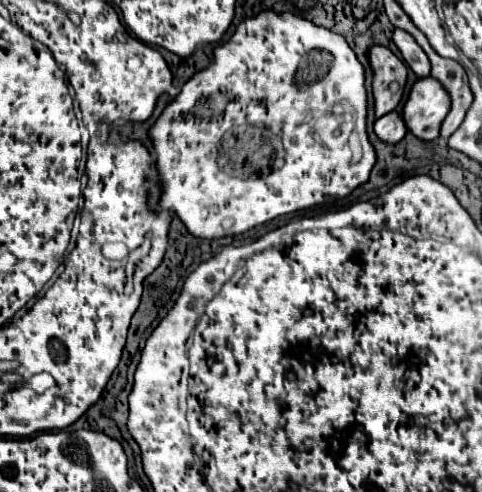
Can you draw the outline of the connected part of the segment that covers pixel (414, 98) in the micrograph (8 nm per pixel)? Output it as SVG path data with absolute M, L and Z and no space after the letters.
M420 78L410 88L408 100L402 108L406 128L420 140L430 142L440 134L444 116L450 110L450 98L446 90L434 78Z

